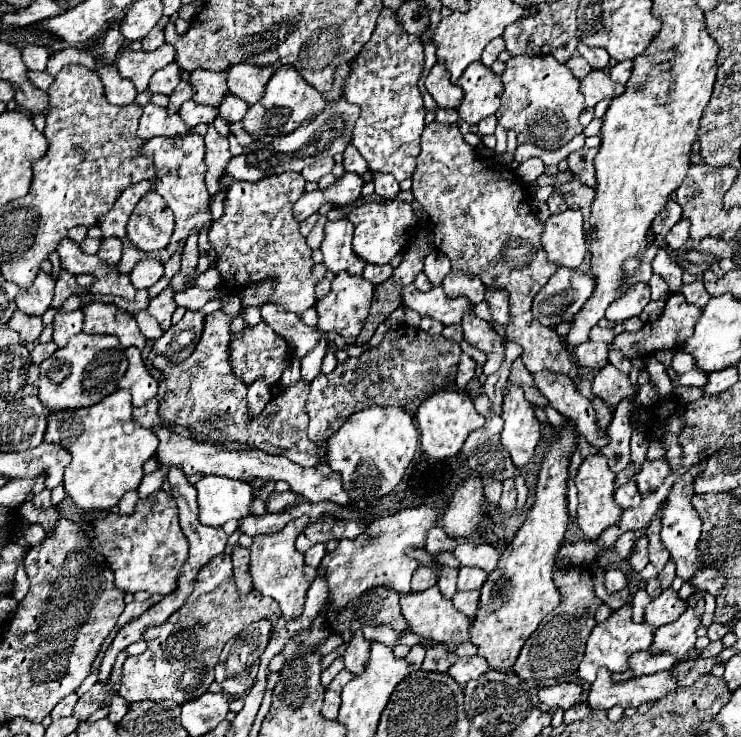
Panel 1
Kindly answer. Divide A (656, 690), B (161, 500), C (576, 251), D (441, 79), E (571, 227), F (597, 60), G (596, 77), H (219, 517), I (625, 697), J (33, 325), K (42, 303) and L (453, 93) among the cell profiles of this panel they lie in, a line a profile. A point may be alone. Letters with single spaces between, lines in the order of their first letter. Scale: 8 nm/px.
A I
B
C E
D L
F
G
H
J
K

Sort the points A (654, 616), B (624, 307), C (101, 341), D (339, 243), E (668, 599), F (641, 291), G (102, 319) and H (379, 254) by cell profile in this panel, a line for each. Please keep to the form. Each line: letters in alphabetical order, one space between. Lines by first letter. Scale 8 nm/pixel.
A E
B F
C
D
G
H

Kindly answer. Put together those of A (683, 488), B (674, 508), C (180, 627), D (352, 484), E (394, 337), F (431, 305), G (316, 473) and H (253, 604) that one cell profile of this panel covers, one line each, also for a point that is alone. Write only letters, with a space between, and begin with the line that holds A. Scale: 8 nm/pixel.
A B
C H
D
E
F
G

